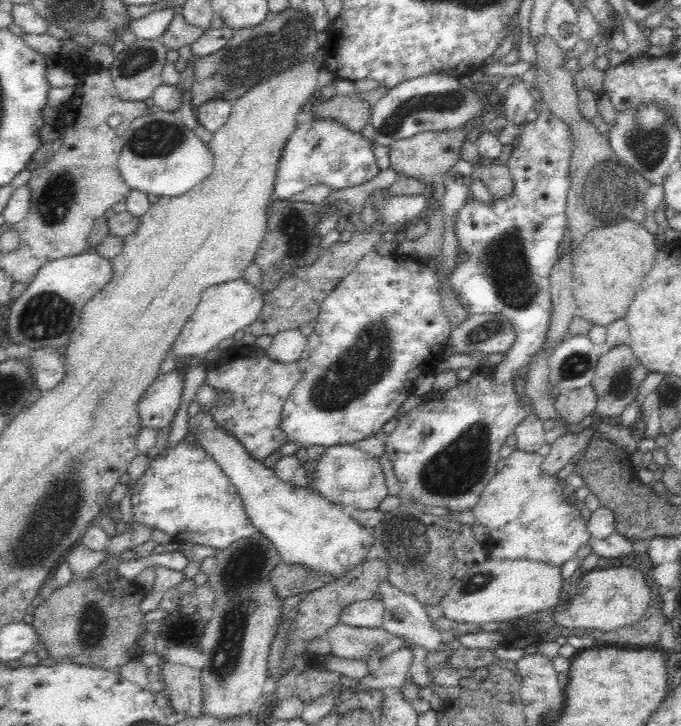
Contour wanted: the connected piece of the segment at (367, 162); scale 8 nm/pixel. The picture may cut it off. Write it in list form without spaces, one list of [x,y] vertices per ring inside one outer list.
[[[310,118],[306,124],[297,126],[296,132],[288,138],[269,201],[289,200],[318,183],[337,191],[372,180],[380,172],[372,152],[373,142],[361,134],[353,134],[334,120]]]

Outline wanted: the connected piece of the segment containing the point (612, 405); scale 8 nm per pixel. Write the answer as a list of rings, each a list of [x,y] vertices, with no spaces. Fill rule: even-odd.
[[[620,345],[599,355],[595,374],[591,380],[592,388],[596,393],[596,406],[594,412],[604,419],[609,416],[619,416],[624,408],[636,400],[640,382],[648,374],[648,369],[636,358],[632,349],[626,345]]]

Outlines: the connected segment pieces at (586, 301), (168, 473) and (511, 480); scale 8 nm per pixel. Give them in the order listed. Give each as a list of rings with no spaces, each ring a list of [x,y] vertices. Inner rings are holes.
[[[625,220],[591,230],[572,254],[573,297],[578,314],[598,326],[623,319],[635,297],[636,289],[654,264],[657,253],[654,235],[642,223]]]
[[[184,440],[151,458],[148,470],[135,483],[135,489],[131,493],[131,507],[134,520],[150,530],[160,530],[172,541],[209,546],[217,551],[240,539],[248,538],[257,531],[248,518],[238,491],[222,472],[220,465],[202,445],[192,445]]]
[[[512,450],[505,458],[506,466],[495,474],[495,477],[485,486],[479,502],[472,508],[473,516],[480,526],[485,527],[485,536],[494,538],[497,542],[492,546],[492,559],[524,559],[544,562],[552,566],[561,566],[570,559],[577,559],[576,552],[580,546],[590,544],[592,552],[604,558],[618,558],[633,551],[634,540],[630,540],[618,532],[608,535],[605,539],[594,539],[588,532],[587,525],[580,515],[576,504],[564,501],[568,489],[560,484],[556,477],[540,473],[542,456],[538,453]]]

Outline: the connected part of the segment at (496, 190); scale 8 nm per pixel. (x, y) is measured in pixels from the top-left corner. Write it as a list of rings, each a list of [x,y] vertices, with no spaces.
[[[492,159],[490,163],[482,162],[476,166],[474,178],[482,180],[488,191],[500,199],[508,197],[514,191],[509,167],[507,164],[500,163],[498,159]]]

